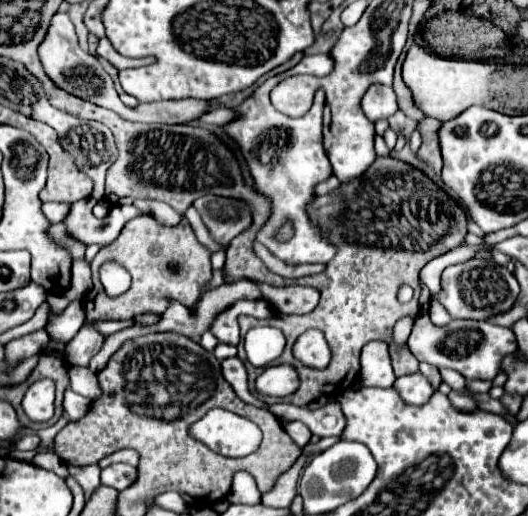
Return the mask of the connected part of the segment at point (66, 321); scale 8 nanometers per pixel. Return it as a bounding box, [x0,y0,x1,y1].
[46,299,86,343]

